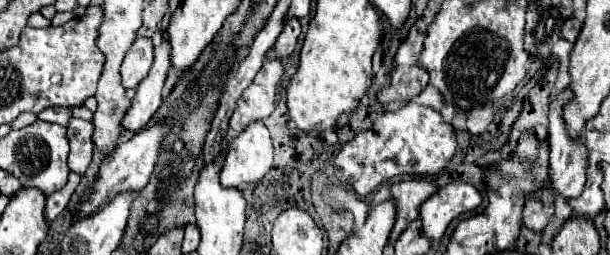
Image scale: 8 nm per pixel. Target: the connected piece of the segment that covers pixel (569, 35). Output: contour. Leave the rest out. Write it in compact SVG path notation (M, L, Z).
M570 17L570 19L566 19L566 23L562 25L562 33L560 33L560 35L562 35L566 41L574 43L576 37L578 37L578 33L580 33L580 29L582 29L582 23L580 23L576 17Z

